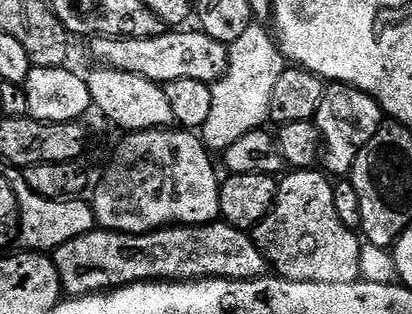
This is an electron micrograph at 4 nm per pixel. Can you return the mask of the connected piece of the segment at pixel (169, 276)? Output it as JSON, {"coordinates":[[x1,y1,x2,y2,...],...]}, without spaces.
{"coordinates":[[226,222,193,224,161,228,157,232,146,232,130,236,127,232,96,230,65,242,54,249,55,275,59,277,62,291,68,297,93,296,126,288,129,284,148,282,190,282,192,280,257,280,268,271,269,265,257,250,252,237,244,229,234,228]]}

